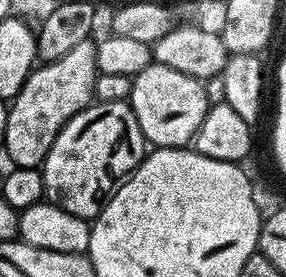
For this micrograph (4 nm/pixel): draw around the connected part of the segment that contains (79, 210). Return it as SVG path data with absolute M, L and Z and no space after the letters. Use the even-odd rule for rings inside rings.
M96 101L88 105L54 139L54 147L46 155L42 166L44 175L44 192L47 200L53 205L62 207L62 211L70 211L70 215L78 215L84 221L91 222L104 210L104 203L115 190L117 184L130 176L146 156L146 142L142 135L142 127L138 127L138 119L134 115L128 101L122 103L102 103Z

